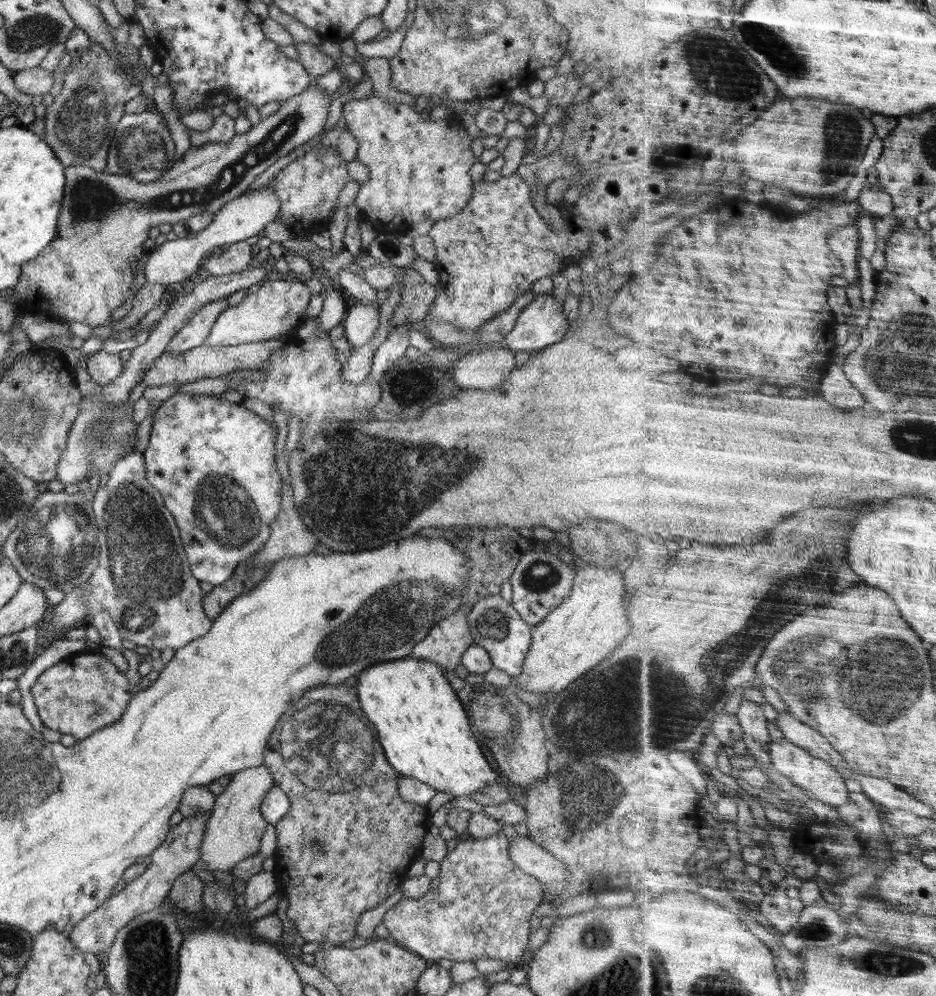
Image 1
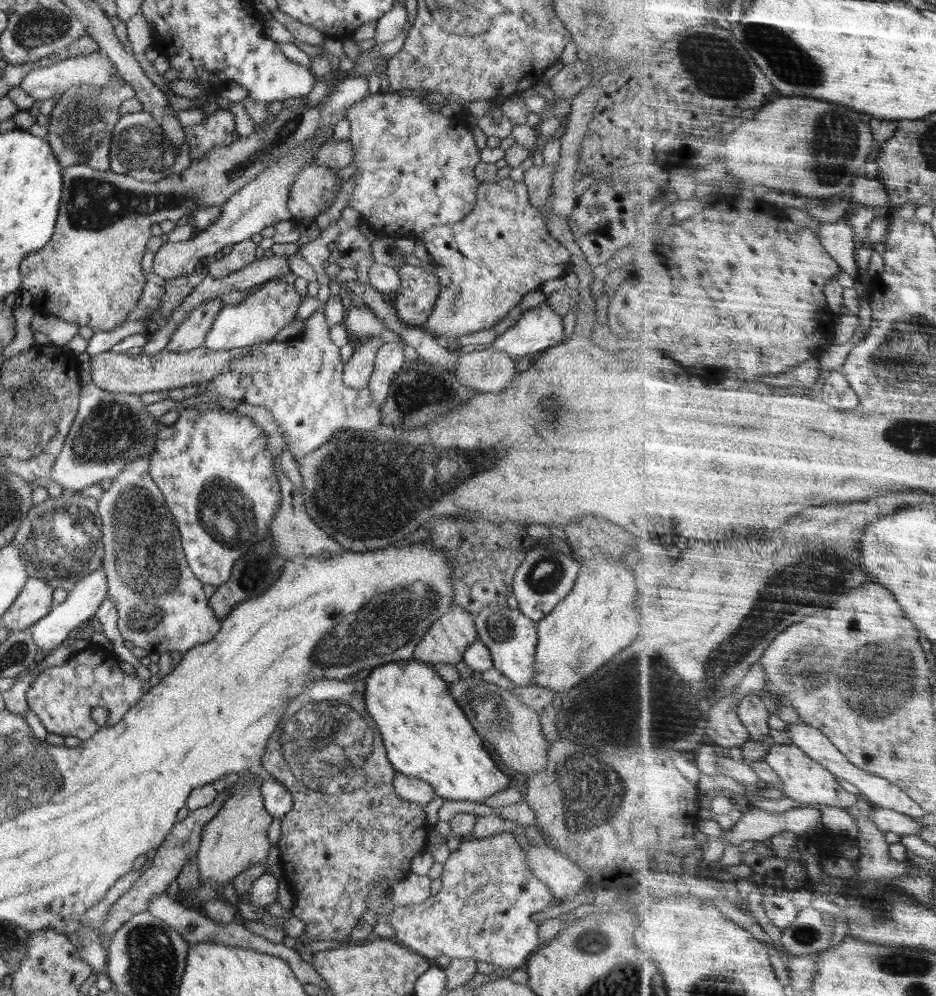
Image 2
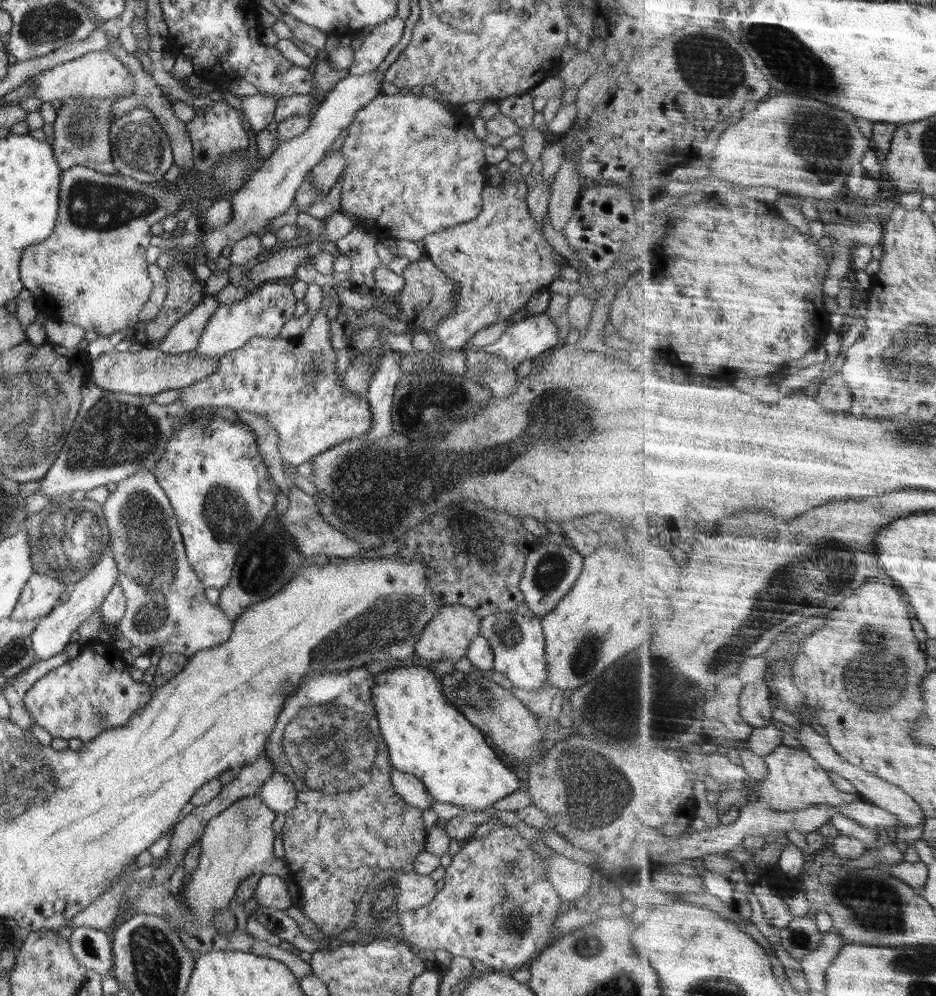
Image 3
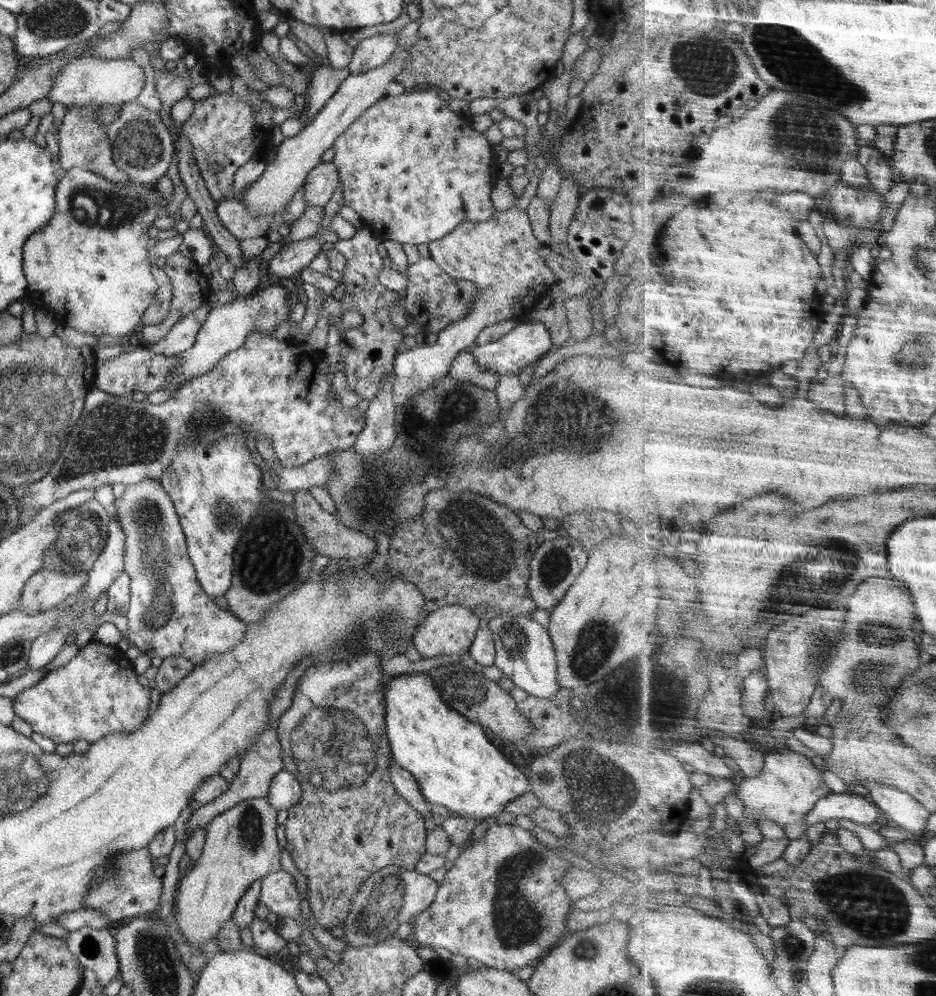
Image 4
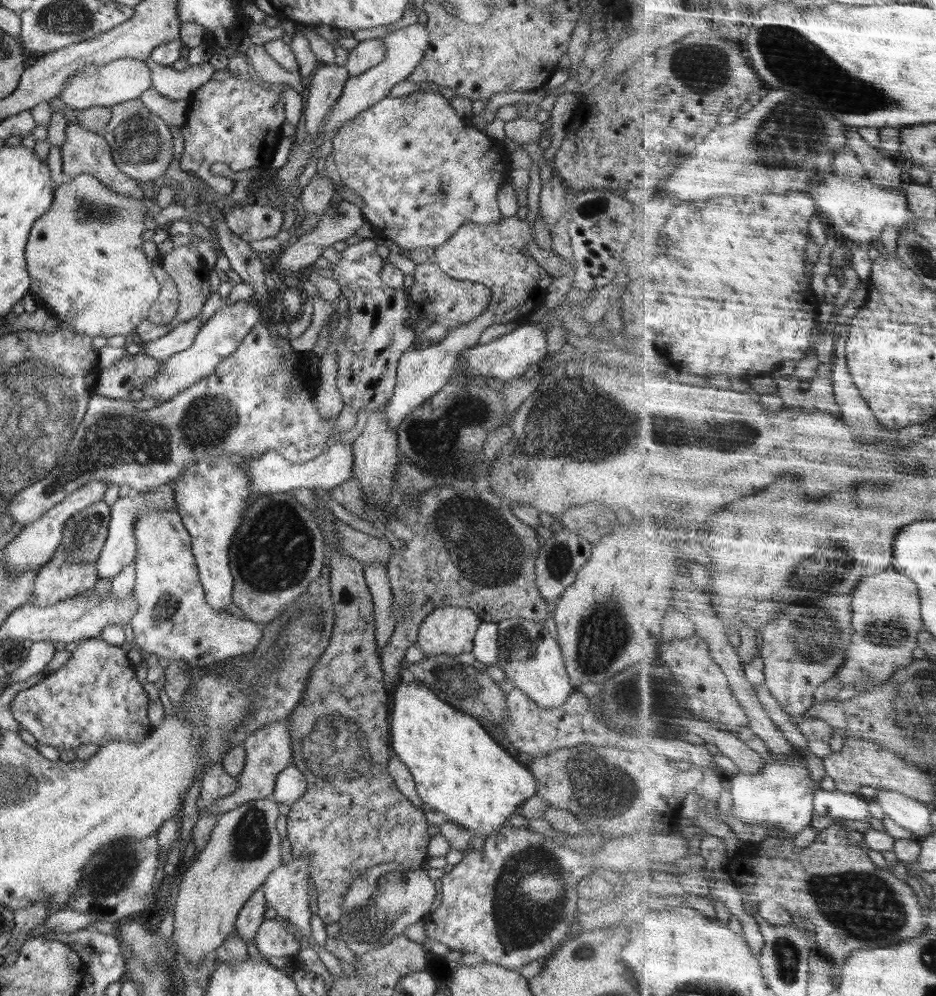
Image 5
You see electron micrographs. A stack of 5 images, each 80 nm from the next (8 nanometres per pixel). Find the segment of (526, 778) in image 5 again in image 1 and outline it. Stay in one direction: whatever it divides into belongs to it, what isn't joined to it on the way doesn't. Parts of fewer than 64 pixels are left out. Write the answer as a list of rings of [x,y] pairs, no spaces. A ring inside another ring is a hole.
[[[408,656],[362,669],[358,672],[357,680],[355,689],[362,712],[375,726],[386,760],[401,776],[415,778],[437,791],[450,792],[458,797],[482,790],[498,780],[498,772],[488,765],[471,731],[468,715],[458,695],[436,663]]]

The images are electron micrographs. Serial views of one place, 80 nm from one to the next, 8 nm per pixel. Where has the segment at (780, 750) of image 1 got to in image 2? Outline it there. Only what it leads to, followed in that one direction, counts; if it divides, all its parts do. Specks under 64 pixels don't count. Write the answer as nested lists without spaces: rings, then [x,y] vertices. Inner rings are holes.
[[[794,742],[791,744],[776,743],[765,760],[782,777],[783,786],[777,788],[783,792],[784,798],[792,798],[802,804],[830,805],[844,807],[845,809],[858,804],[858,794],[852,794],[852,792],[848,792],[846,788],[843,788],[839,776],[834,774],[834,771],[824,766],[817,759],[812,758]]]

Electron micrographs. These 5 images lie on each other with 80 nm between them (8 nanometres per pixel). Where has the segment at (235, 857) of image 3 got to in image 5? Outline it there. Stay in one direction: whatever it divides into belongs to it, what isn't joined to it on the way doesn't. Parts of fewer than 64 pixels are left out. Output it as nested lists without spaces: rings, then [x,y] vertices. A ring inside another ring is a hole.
[[[271,797],[251,800],[234,810],[220,814],[212,829],[206,846],[192,860],[192,866],[177,881],[178,896],[174,910],[173,950],[180,952],[192,968],[198,968],[204,957],[213,957],[214,952],[237,932],[236,920],[251,894],[262,886],[268,875],[281,865],[281,837],[276,829],[279,804]]]

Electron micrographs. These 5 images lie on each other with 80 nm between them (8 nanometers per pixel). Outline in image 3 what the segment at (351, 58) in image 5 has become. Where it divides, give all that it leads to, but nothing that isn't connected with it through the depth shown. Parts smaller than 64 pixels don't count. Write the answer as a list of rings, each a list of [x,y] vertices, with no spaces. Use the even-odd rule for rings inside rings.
[[[398,16],[375,26],[363,39],[360,49],[354,51],[352,64],[347,68],[351,76],[362,77],[378,68],[393,46],[398,44],[405,22]]]

